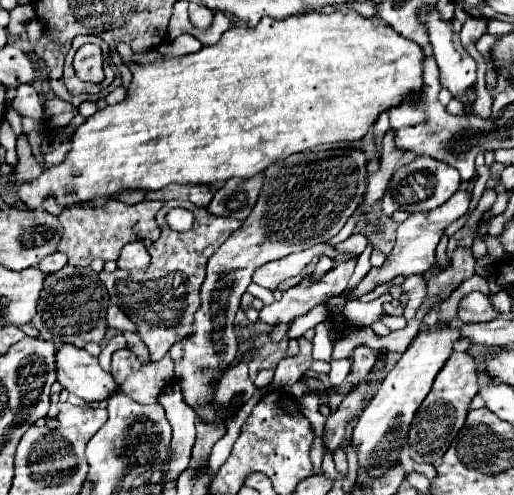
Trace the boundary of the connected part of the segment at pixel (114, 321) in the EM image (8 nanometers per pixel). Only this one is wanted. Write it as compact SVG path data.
M111 306L111 308L107 310L107 324L109 324L111 328L119 330L119 332L125 332L125 330L137 332L137 326L135 326L117 306Z

